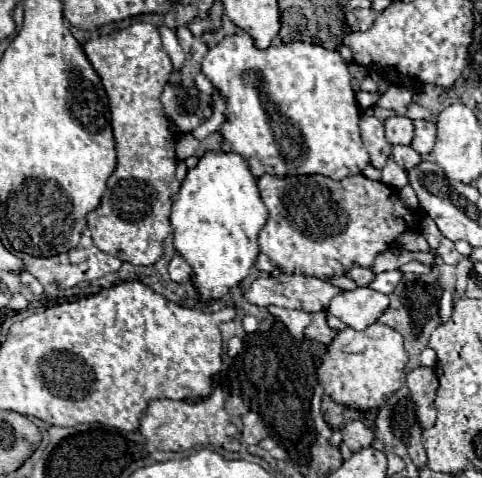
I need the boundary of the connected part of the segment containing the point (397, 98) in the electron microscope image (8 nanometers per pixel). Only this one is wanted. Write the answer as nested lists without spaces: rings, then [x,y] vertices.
[[[392,85],[392,87],[380,97],[378,105],[380,105],[380,107],[386,107],[386,109],[394,109],[396,113],[404,113],[410,101],[412,101],[412,93],[410,93],[410,89]]]

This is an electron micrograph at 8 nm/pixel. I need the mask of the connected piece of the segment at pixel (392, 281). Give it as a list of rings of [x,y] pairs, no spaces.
[[[388,271],[388,273],[378,273],[372,281],[370,281],[370,289],[374,289],[374,291],[380,291],[380,293],[384,293],[384,295],[390,295],[392,291],[394,291],[394,287],[398,285],[398,281],[400,281],[400,277],[402,277],[402,273],[400,271]]]

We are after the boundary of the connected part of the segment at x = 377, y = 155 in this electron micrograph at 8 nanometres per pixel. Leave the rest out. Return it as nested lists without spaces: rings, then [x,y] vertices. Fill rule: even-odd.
[[[362,115],[360,119],[360,135],[364,141],[364,147],[370,153],[370,163],[376,169],[382,169],[386,159],[392,155],[392,145],[384,137],[384,125],[372,115]]]

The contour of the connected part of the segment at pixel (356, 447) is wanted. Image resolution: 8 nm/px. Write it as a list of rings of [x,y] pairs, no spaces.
[[[361,420],[346,423],[340,431],[342,431],[342,435],[344,435],[344,443],[350,447],[352,453],[360,451],[362,447],[370,447],[370,443],[372,443],[372,439],[374,439],[374,431],[366,429]]]

